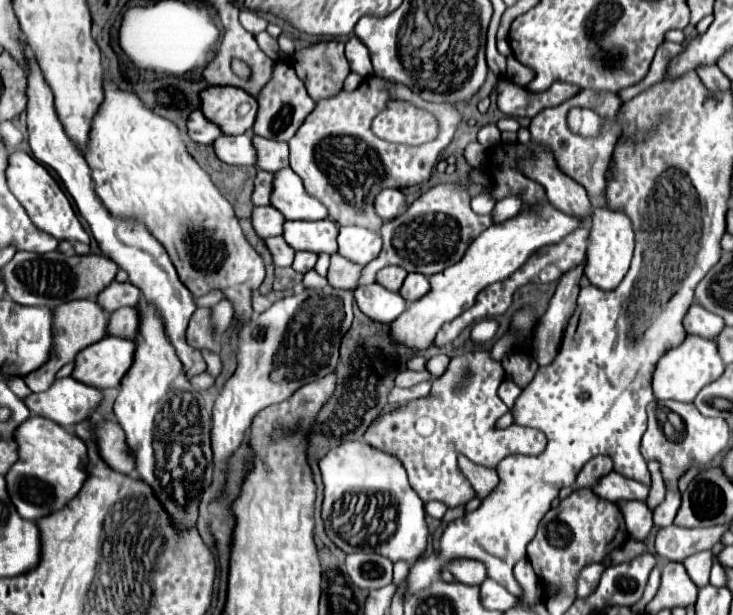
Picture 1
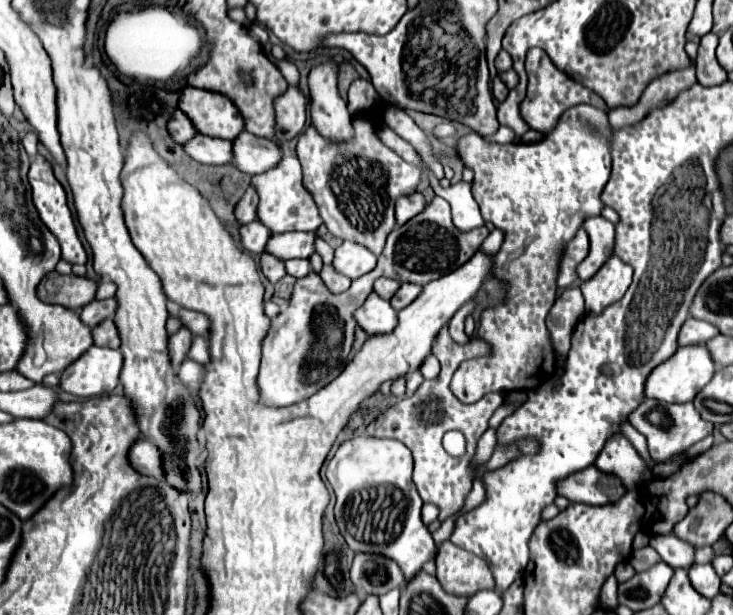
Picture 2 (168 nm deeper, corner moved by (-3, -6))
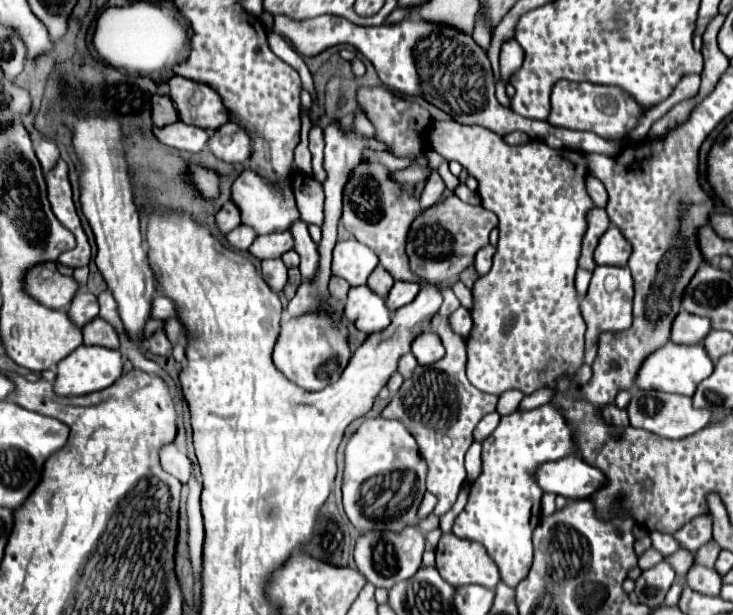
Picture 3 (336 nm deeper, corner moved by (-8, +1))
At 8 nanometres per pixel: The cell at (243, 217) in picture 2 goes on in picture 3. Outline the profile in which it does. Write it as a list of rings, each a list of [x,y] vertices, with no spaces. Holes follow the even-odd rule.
[[[227,201],[221,211],[217,213],[217,223],[221,233],[229,233],[231,229],[235,229],[241,223],[241,211],[233,201]]]

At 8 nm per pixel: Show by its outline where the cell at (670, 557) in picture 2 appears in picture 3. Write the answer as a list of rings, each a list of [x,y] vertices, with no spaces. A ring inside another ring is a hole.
[[[653,531],[653,533],[651,533],[651,539],[653,539],[653,547],[655,547],[659,553],[663,553],[663,557],[669,557],[669,555],[673,555],[675,551],[681,549],[681,545],[679,545],[679,543],[675,541],[675,537],[669,535],[669,533]]]

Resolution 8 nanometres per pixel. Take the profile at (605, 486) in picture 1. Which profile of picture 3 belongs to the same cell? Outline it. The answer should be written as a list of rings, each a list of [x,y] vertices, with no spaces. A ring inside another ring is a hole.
[[[577,455],[539,467],[539,487],[545,493],[563,495],[567,499],[589,499],[605,485],[605,473],[593,465],[587,465]]]

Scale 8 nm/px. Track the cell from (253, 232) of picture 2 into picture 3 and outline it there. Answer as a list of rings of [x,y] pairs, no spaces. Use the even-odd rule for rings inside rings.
[[[239,225],[239,227],[233,229],[231,233],[227,233],[227,241],[229,241],[235,249],[239,249],[239,251],[243,251],[243,253],[251,247],[251,243],[255,241],[255,237],[257,237],[257,233],[255,233],[255,229],[249,227],[249,225]]]

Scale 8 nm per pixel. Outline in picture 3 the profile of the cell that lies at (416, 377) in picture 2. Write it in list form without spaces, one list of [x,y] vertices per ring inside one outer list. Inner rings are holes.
[[[411,353],[403,355],[403,361],[399,361],[399,373],[401,373],[405,379],[409,379],[409,377],[413,375],[415,367],[417,367],[417,361],[415,361],[415,357],[413,357]]]

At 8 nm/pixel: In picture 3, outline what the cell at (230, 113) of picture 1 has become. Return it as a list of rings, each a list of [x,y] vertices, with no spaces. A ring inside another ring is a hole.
[[[175,75],[169,81],[171,99],[179,109],[179,119],[187,125],[197,125],[201,129],[219,129],[229,123],[227,107],[215,89],[195,83],[191,79]]]

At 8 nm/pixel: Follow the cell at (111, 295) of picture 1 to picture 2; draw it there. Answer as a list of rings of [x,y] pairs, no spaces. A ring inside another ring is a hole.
[[[108,298],[108,300],[92,300],[90,304],[86,304],[82,310],[80,310],[80,316],[82,316],[82,322],[90,324],[90,326],[96,326],[100,324],[102,320],[106,318],[112,318],[114,312],[116,312],[116,300],[114,298]]]

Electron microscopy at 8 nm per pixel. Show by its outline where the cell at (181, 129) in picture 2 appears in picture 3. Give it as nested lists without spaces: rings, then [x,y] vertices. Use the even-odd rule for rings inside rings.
[[[159,95],[155,97],[155,105],[153,105],[153,123],[155,127],[167,127],[179,121],[179,113],[171,101],[171,97],[167,95]]]

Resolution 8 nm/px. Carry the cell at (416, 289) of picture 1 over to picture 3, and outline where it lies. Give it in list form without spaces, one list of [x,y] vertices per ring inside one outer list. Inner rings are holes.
[[[395,281],[391,293],[387,295],[387,307],[391,311],[397,311],[399,307],[411,303],[415,299],[415,295],[419,293],[419,285],[413,281]]]

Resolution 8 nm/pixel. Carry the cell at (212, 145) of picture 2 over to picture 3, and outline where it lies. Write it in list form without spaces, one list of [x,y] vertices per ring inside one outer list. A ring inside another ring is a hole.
[[[175,123],[167,129],[157,129],[155,127],[155,137],[179,151],[189,151],[189,153],[201,153],[207,149],[209,143],[209,133],[205,129],[199,129],[195,125],[185,125],[185,123]]]

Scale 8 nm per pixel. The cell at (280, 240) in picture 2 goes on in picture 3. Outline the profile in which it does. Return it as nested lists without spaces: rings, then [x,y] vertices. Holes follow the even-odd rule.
[[[283,231],[283,233],[271,233],[271,235],[257,237],[249,253],[257,259],[273,259],[273,257],[281,257],[283,253],[291,249],[293,249],[293,235],[289,231]]]

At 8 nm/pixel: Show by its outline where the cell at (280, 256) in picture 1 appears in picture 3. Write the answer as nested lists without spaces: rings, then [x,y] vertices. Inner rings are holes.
[[[265,259],[261,261],[261,273],[265,281],[271,285],[271,289],[281,291],[287,283],[287,267],[281,259]]]

